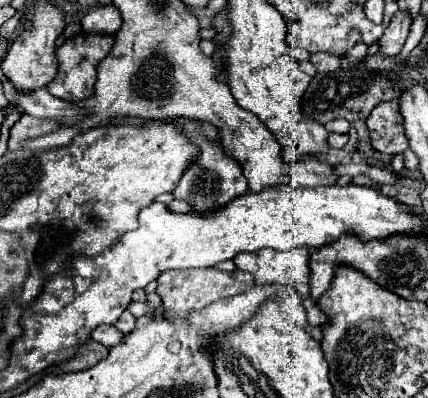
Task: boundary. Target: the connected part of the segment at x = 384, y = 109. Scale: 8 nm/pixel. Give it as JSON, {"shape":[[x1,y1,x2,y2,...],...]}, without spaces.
{"shape":[[383,102,367,118,371,144,383,154,401,154,407,150,407,136,403,134,403,118,399,114,399,102]]}

